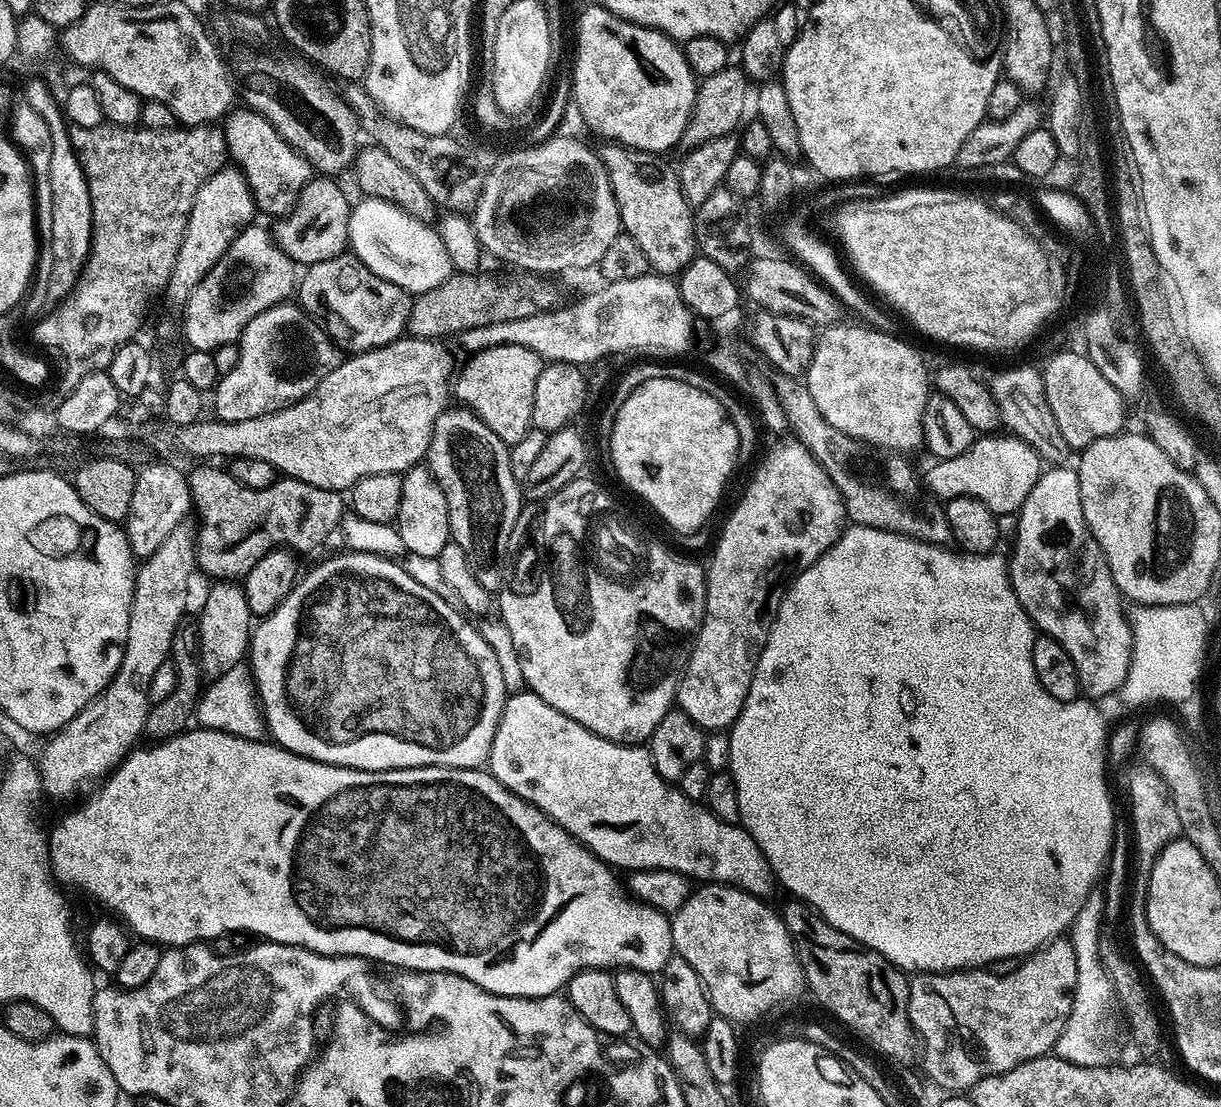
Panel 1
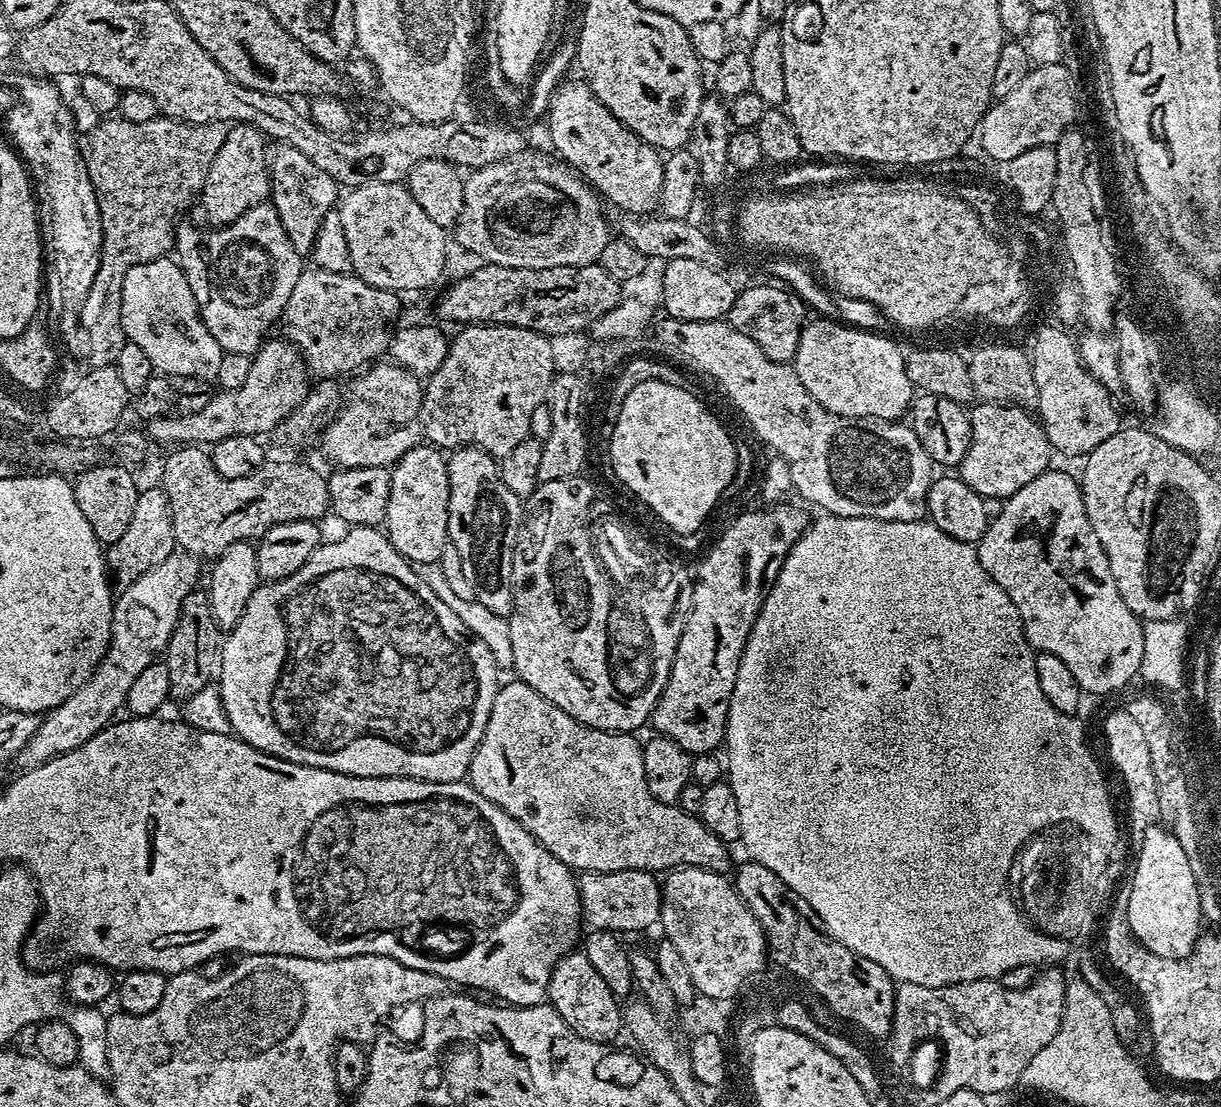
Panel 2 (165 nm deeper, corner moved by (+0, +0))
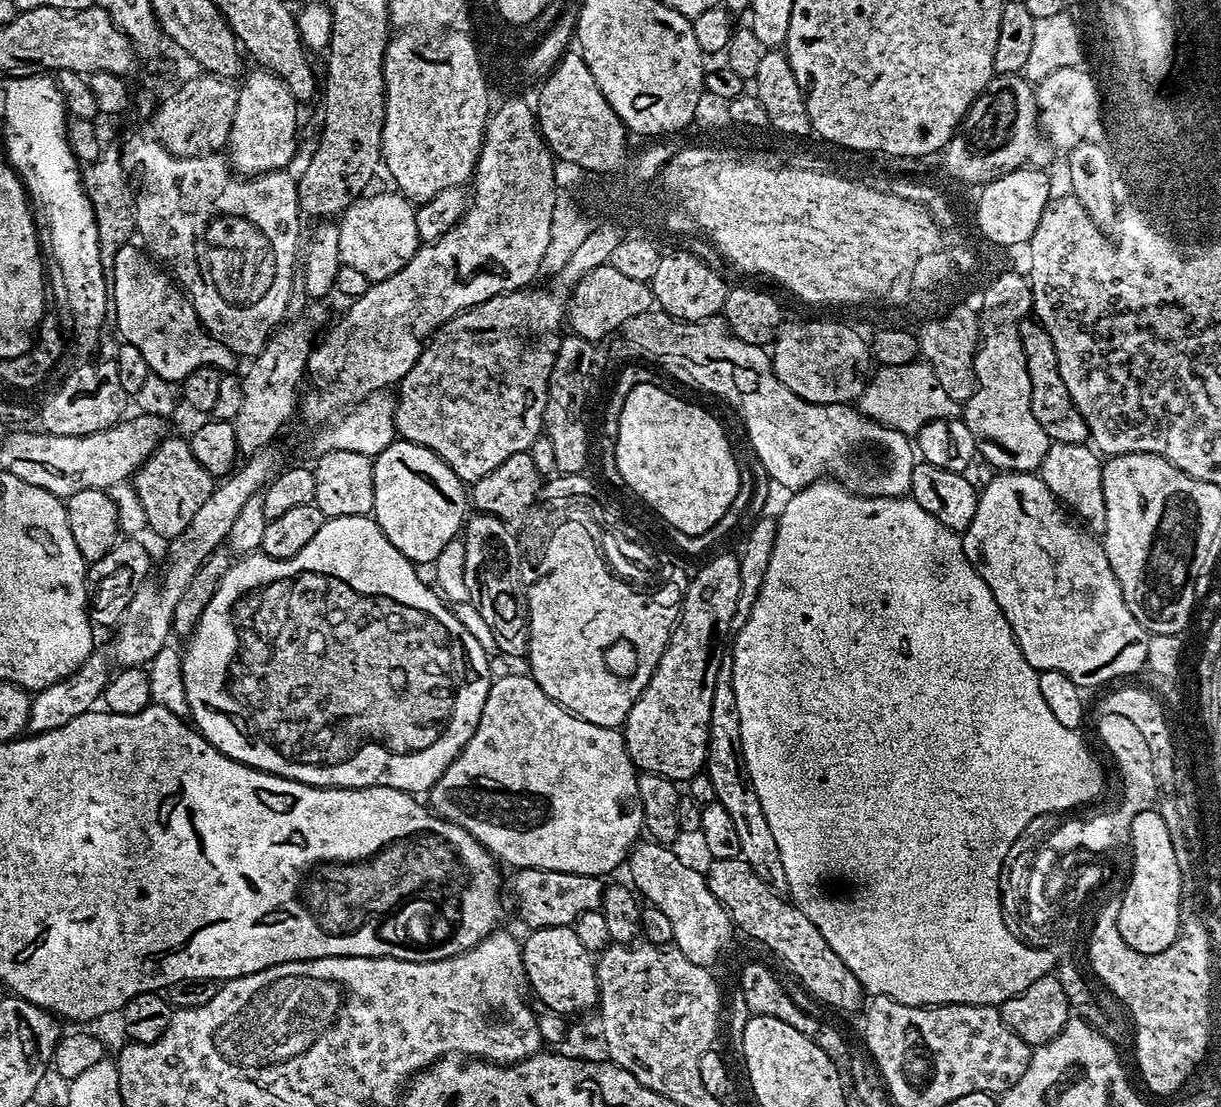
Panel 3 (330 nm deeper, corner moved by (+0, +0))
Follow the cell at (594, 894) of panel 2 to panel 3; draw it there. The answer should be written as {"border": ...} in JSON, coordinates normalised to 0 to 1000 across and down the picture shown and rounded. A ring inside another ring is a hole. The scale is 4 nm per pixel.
{"border":[[[427,784],[419,790],[419,806],[423,808],[426,827],[432,834],[433,839],[471,836],[474,827],[489,823],[494,815],[496,799],[491,791],[440,784]]]}

